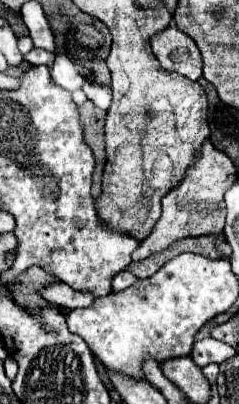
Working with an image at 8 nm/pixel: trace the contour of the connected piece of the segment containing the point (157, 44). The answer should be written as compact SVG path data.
M170 25L162 33L152 35L150 41L156 59L166 71L176 71L190 81L198 81L202 77L200 51L186 33Z

